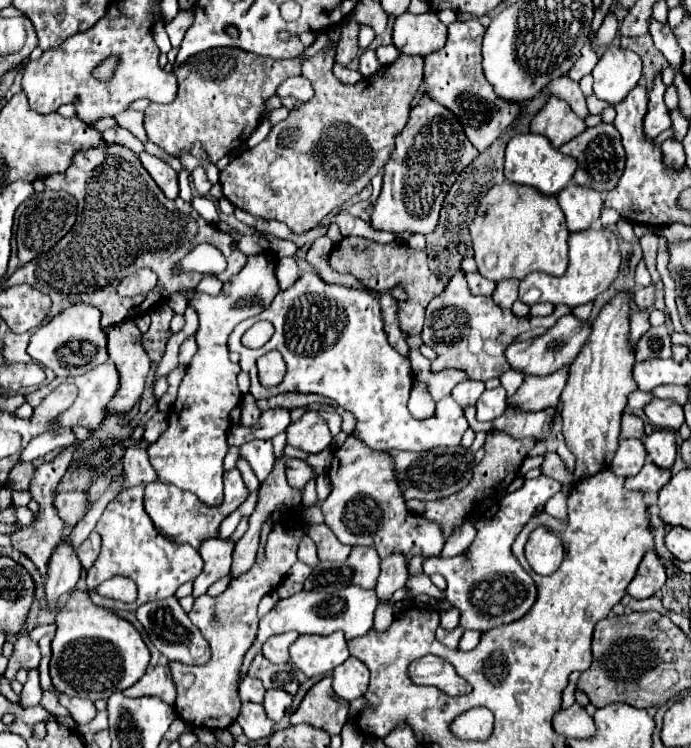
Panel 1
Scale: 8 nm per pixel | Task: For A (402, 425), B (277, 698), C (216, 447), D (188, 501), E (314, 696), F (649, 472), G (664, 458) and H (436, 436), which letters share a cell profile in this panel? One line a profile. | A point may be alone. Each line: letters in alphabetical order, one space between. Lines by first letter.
A H
B
C
D
E
F
G

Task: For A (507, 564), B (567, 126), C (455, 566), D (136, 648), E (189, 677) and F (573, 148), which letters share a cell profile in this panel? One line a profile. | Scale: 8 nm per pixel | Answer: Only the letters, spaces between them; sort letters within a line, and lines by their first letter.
A C
B
D
E
F

